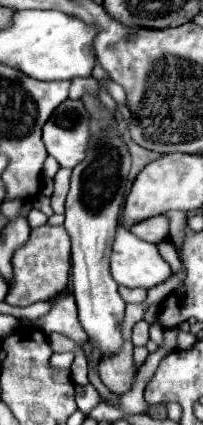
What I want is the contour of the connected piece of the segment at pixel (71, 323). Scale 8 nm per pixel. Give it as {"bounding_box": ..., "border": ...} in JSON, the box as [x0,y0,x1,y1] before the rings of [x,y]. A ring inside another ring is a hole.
{"bounding_box":[35,296,87,346],"border":[[[59,296],[55,302],[55,306],[35,322],[35,326],[45,332],[59,332],[67,338],[71,338],[77,346],[83,346],[87,342],[87,334],[83,332],[79,320],[77,320],[77,308],[73,302],[73,296]]]}

